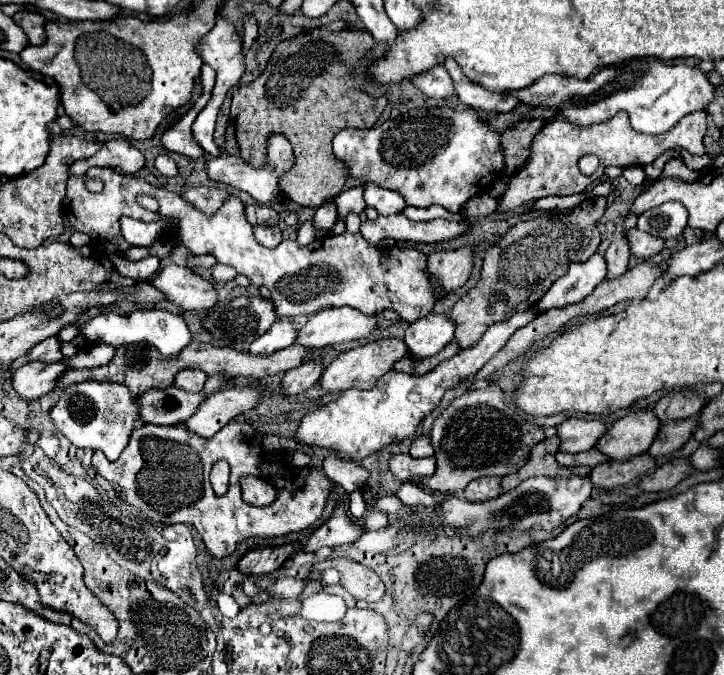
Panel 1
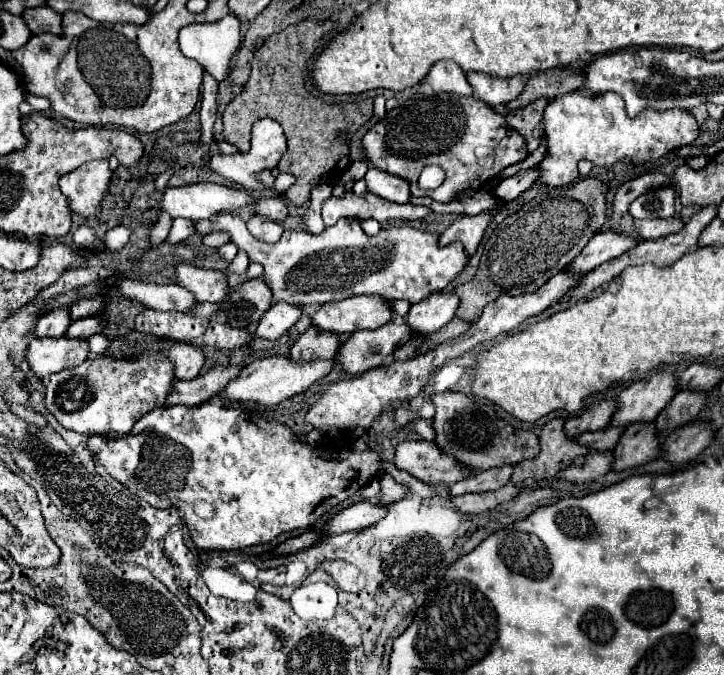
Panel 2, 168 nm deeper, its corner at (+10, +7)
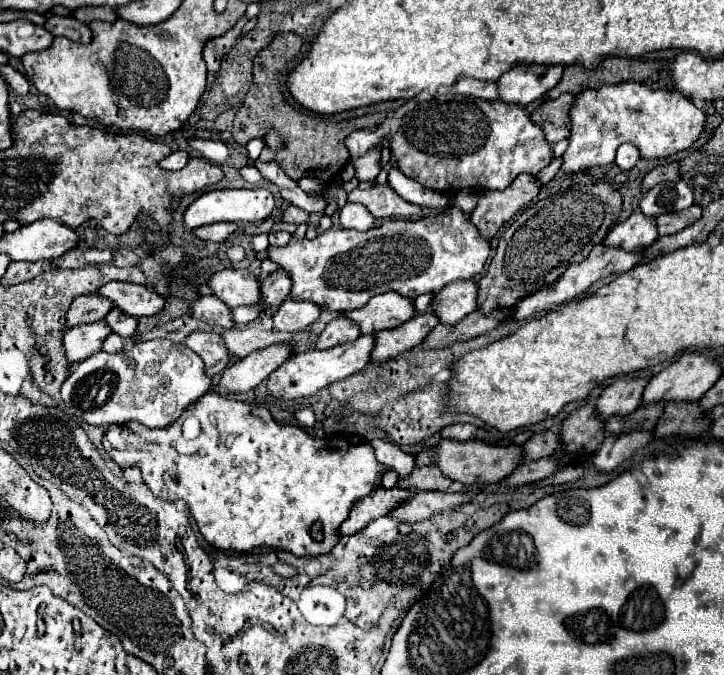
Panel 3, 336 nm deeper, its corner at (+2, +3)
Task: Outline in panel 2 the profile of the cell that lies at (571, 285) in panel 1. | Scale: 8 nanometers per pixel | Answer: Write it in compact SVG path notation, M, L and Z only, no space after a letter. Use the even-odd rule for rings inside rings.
M600 231L592 237L592 241L584 247L580 257L576 257L576 261L572 261L572 265L566 271L570 275L586 275L598 265L622 255L634 245L636 241L632 237L624 237L614 231Z

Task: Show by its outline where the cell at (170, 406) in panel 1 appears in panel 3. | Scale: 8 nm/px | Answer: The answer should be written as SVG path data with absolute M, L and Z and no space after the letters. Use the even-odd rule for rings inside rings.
M276 343L264 349L250 353L246 359L224 369L218 387L224 387L230 393L246 393L274 373L290 355L294 347L290 343Z

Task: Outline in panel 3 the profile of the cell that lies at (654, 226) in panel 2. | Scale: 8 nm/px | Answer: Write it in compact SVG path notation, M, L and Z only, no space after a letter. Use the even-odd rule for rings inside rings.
M696 203L690 209L684 209L680 213L660 215L660 217L656 217L656 221L658 221L658 233L660 235L674 235L674 233L686 229L688 225L692 225L694 221L698 221L700 217L702 217L702 207L696 205Z

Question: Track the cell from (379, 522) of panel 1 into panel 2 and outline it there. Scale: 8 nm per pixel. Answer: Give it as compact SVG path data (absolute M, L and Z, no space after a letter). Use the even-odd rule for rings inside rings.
M388 473L382 477L380 485L382 485L382 499L378 501L380 505L390 505L390 503L394 503L394 501L402 499L402 497L404 497L404 493L408 491L408 487L406 487L406 485L398 485L398 483L388 475Z

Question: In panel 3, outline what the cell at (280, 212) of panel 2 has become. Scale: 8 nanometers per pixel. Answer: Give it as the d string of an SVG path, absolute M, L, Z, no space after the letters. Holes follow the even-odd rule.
M290 205L284 213L282 213L282 221L284 223L294 223L294 225L300 225L300 223L308 223L308 213Z

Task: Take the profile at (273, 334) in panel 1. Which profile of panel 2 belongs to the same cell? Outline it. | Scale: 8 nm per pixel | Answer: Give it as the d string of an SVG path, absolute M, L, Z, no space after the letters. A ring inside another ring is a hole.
M274 303L260 319L254 337L258 339L280 339L296 321L300 319L300 309L290 303Z

